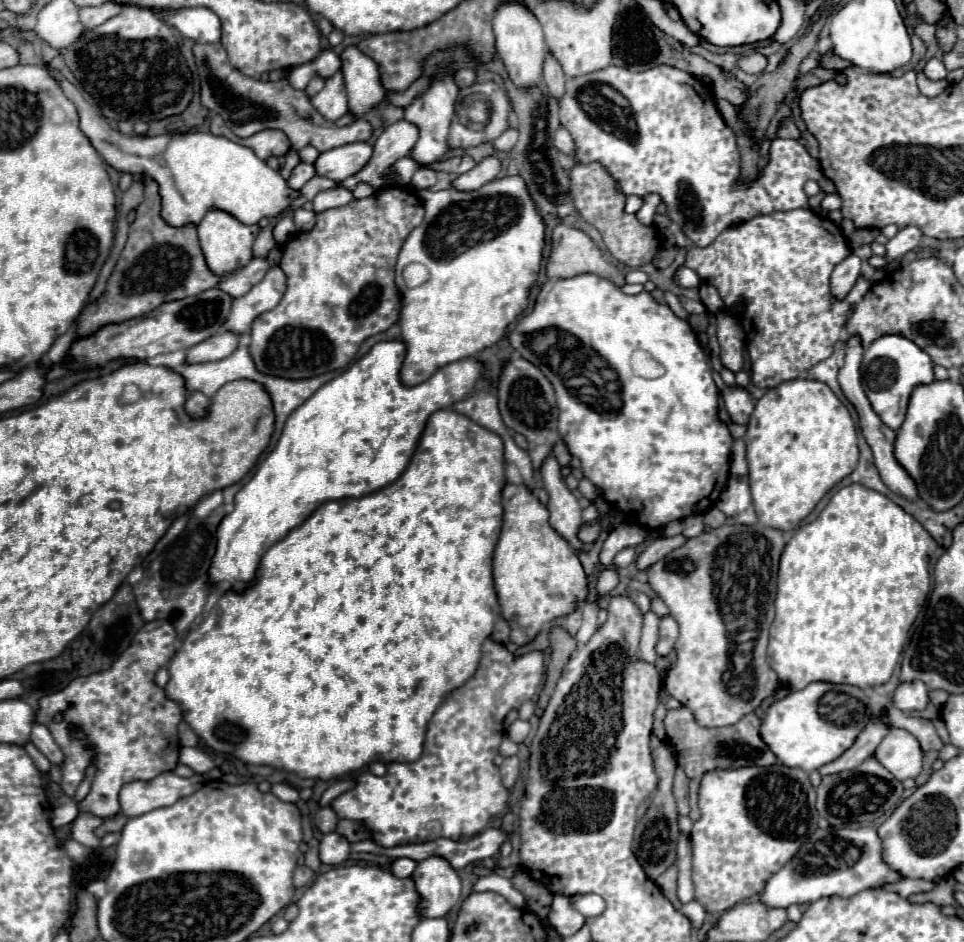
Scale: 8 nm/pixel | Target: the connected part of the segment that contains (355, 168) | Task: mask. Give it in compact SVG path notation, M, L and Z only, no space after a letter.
M368 142L344 144L340 148L328 150L318 156L318 160L314 164L316 174L342 182L348 176L360 172L370 162L370 156L372 156L372 144L368 144Z

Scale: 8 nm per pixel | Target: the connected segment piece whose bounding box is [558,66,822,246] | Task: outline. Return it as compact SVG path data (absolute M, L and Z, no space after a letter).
M620 66L582 74L566 82L564 98L560 98L560 122L572 134L580 162L600 162L616 180L620 190L630 196L646 196L656 192L668 208L668 218L676 222L696 246L708 246L726 228L746 222L758 214L778 210L810 208L804 194L804 182L822 178L820 162L810 158L806 148L796 140L772 140L770 162L764 174L752 184L738 184L740 154L734 132L724 124L716 110L712 88L688 72L672 66L654 66L646 72L630 72Z

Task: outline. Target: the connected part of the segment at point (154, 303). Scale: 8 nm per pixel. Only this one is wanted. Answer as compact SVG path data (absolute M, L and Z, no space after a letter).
M146 178L144 182L144 202L136 208L136 220L130 224L128 242L116 262L112 276L108 278L104 294L82 308L74 340L96 334L96 330L100 330L100 326L108 326L108 322L124 322L128 318L144 316L164 302L196 296L210 288L220 288L230 296L240 298L254 284L258 284L270 268L266 258L252 258L252 262L248 262L244 270L236 270L236 274L216 278L216 274L212 274L212 270L208 270L208 264L204 262L196 226L168 226L168 222L164 222L164 218L160 216L158 184L152 182L152 178Z

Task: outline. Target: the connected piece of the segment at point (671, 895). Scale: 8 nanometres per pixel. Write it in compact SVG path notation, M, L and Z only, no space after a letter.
M670 866L660 878L656 878L656 884L662 888L664 896L666 896L676 908L680 908L682 904L680 904L680 900L678 900L678 896L676 896L676 876L678 876L678 868L676 868L676 866Z

